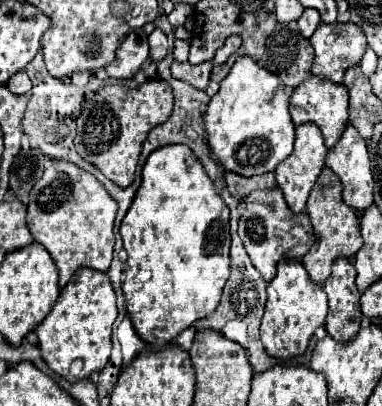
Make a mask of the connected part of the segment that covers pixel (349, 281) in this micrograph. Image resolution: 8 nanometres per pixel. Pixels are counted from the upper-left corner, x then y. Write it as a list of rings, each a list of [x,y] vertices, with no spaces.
[[[338,259],[332,265],[330,279],[322,285],[328,295],[330,311],[326,317],[326,331],[334,341],[348,343],[360,331],[360,291],[356,289],[356,269],[348,259]]]

